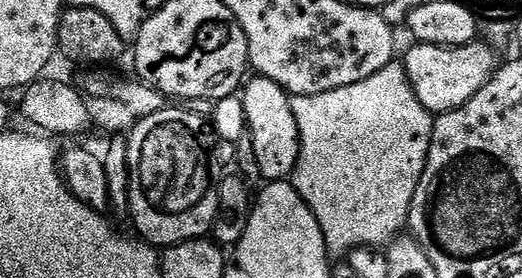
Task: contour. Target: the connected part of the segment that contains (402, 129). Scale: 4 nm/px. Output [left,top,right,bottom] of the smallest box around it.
[291,60,435,256]

